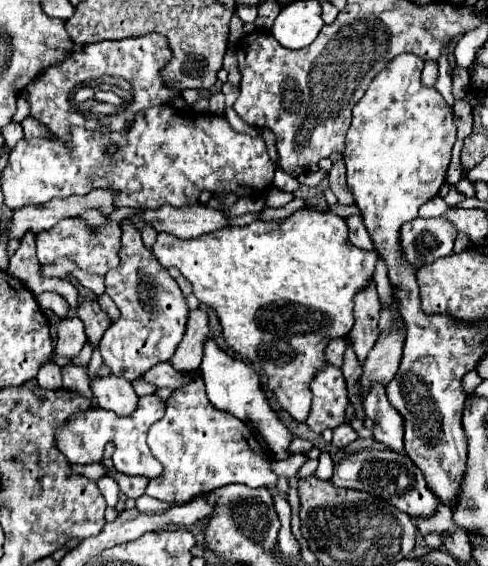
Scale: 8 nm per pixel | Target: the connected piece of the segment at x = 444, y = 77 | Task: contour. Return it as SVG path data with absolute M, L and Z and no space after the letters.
M447 46L441 52L439 58L439 76L437 76L437 90L441 92L441 96L449 102L449 106L453 106L455 98L451 94L451 74L449 74L449 50Z

